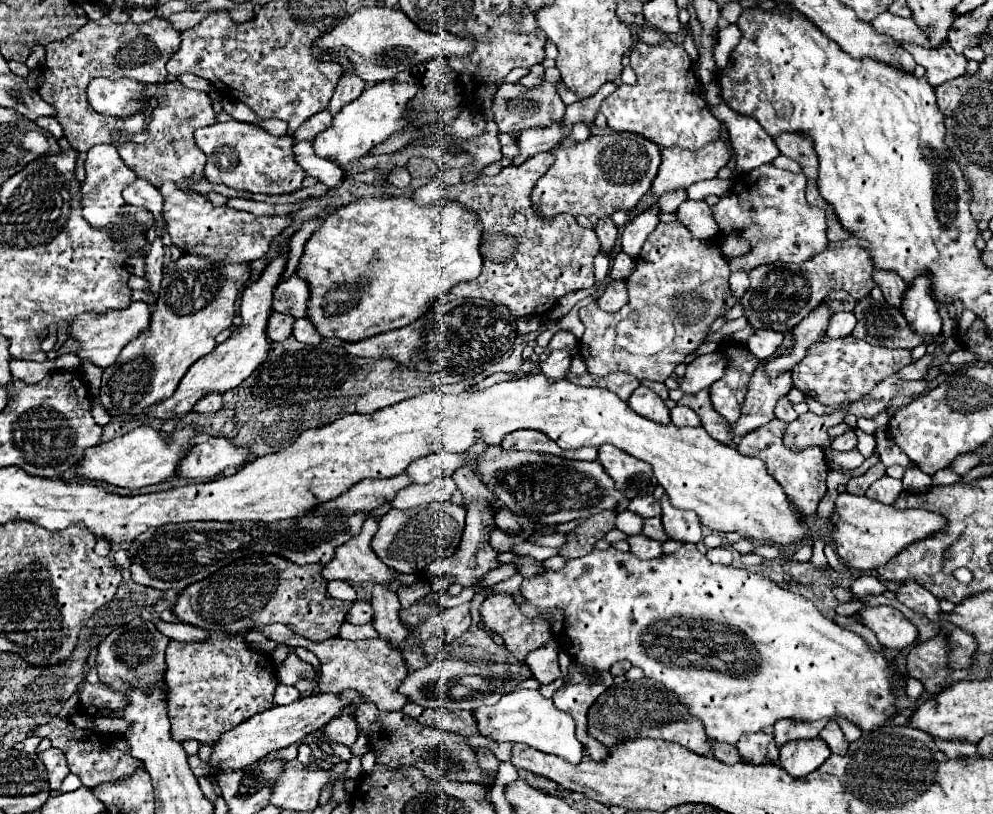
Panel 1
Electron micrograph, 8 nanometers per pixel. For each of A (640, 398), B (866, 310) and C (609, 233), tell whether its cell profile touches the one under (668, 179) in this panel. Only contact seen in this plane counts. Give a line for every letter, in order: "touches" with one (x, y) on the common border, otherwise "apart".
A: apart
B: apart
C: apart

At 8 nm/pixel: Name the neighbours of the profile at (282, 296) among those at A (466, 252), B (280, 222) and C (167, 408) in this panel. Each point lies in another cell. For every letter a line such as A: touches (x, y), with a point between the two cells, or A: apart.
A: touches (308, 291)
B: apart
C: touches (272, 295)

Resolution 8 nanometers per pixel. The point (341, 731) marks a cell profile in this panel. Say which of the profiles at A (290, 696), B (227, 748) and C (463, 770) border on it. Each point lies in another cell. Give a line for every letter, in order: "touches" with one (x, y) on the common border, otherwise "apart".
A: apart
B: touches (330, 720)
C: touches (356, 724)

